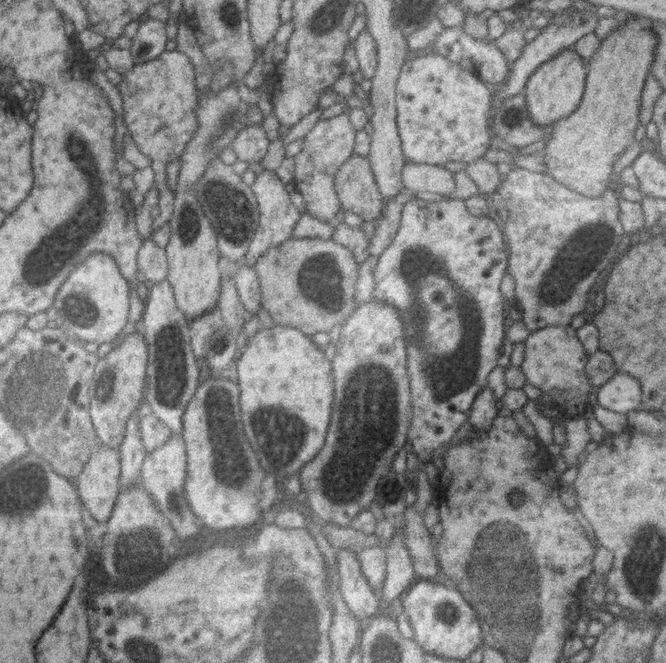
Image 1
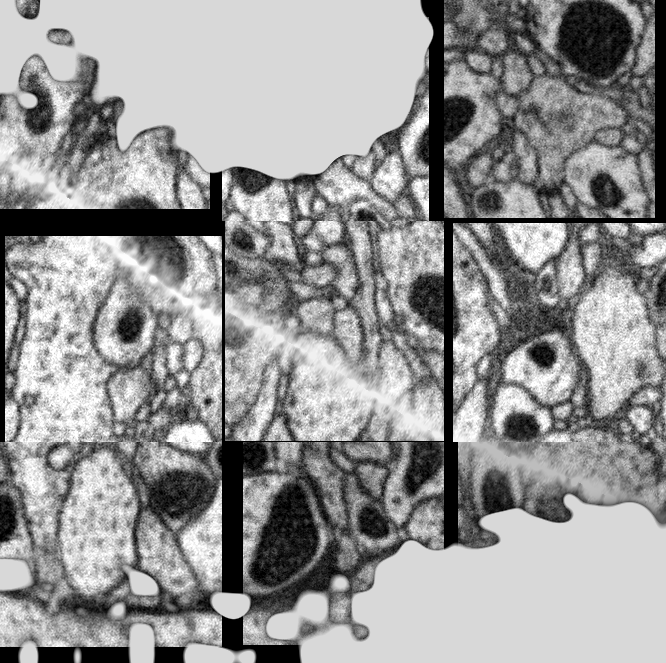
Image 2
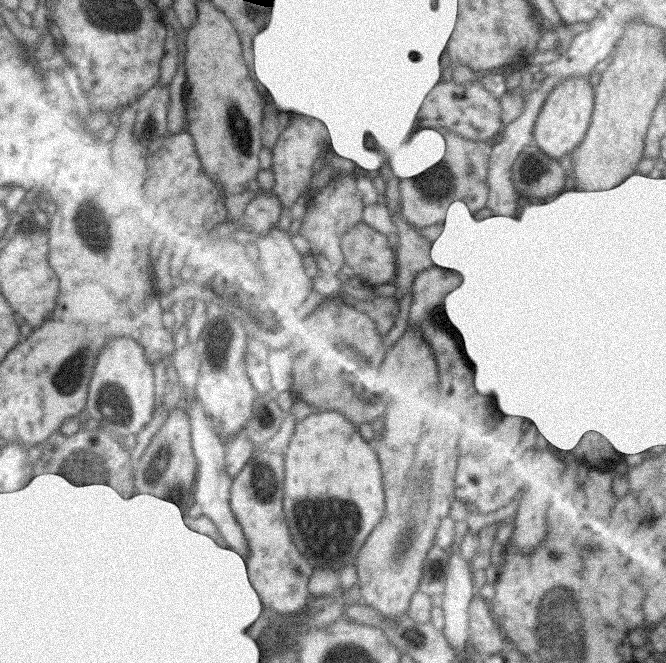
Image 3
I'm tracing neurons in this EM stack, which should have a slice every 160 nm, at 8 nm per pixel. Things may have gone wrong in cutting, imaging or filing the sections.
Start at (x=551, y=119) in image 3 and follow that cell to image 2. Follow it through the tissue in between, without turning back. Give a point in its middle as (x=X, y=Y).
(x=533, y=228)

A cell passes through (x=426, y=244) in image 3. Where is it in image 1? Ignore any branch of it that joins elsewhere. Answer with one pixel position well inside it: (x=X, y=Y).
(x=388, y=224)

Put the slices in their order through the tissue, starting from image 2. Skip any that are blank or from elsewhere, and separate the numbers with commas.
2, 1, 3

